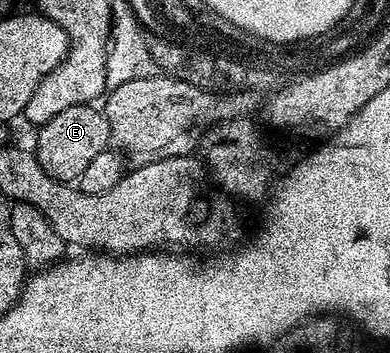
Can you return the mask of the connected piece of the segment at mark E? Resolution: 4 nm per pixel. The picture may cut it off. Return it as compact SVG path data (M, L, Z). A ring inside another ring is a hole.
M94 104L68 106L68 110L60 110L56 118L37 129L38 141L32 144L34 156L38 165L53 180L77 181L84 170L92 163L96 154L107 151L110 144L110 127L106 121L105 111L99 110Z

